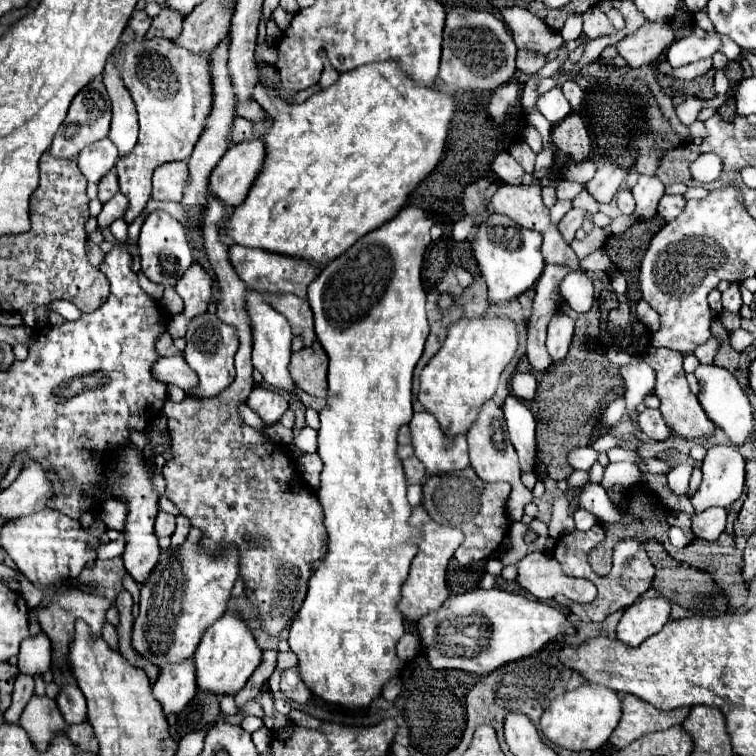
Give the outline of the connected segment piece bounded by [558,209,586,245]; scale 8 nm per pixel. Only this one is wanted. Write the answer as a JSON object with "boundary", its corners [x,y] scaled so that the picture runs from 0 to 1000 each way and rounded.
{"boundary":[[[754,276],[754,279],[743,287],[738,303],[741,303],[741,308],[743,308],[743,313],[746,313],[746,319],[749,319],[751,324],[759,319],[759,311],[762,311],[762,306],[767,303],[767,298],[770,298],[770,292],[772,292],[772,282],[775,282],[772,276]]]}

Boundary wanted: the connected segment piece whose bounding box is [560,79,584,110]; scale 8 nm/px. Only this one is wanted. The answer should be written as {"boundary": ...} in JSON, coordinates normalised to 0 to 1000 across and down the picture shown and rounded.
{"boundary":[[[754,104],[754,107],[746,107],[743,112],[741,112],[741,120],[746,123],[746,128],[751,131],[758,146],[765,146],[767,143],[767,134],[770,134],[770,128],[772,128],[772,120]]]}

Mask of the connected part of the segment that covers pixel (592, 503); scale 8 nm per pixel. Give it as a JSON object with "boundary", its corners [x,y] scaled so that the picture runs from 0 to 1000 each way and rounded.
{"boundary":[[[775,639],[767,657],[765,657],[765,673],[775,673],[780,676],[791,692],[831,692],[839,689],[836,681],[823,681],[820,676],[815,676],[812,665],[807,663],[802,647],[796,642],[786,642],[786,639]]]}

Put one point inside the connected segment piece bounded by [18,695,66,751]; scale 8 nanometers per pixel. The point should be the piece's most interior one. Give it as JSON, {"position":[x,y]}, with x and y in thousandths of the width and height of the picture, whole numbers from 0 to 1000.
{"position":[54,951]}

